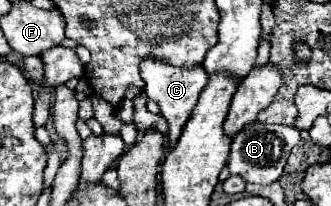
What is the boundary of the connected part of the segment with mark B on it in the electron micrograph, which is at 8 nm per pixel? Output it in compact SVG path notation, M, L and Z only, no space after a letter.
M254 121L240 129L232 137L232 149L228 157L228 169L232 175L240 175L246 183L258 183L258 185L270 185L280 179L282 169L288 161L290 149L300 141L300 131L296 127L284 127L284 125L266 125L260 121Z

